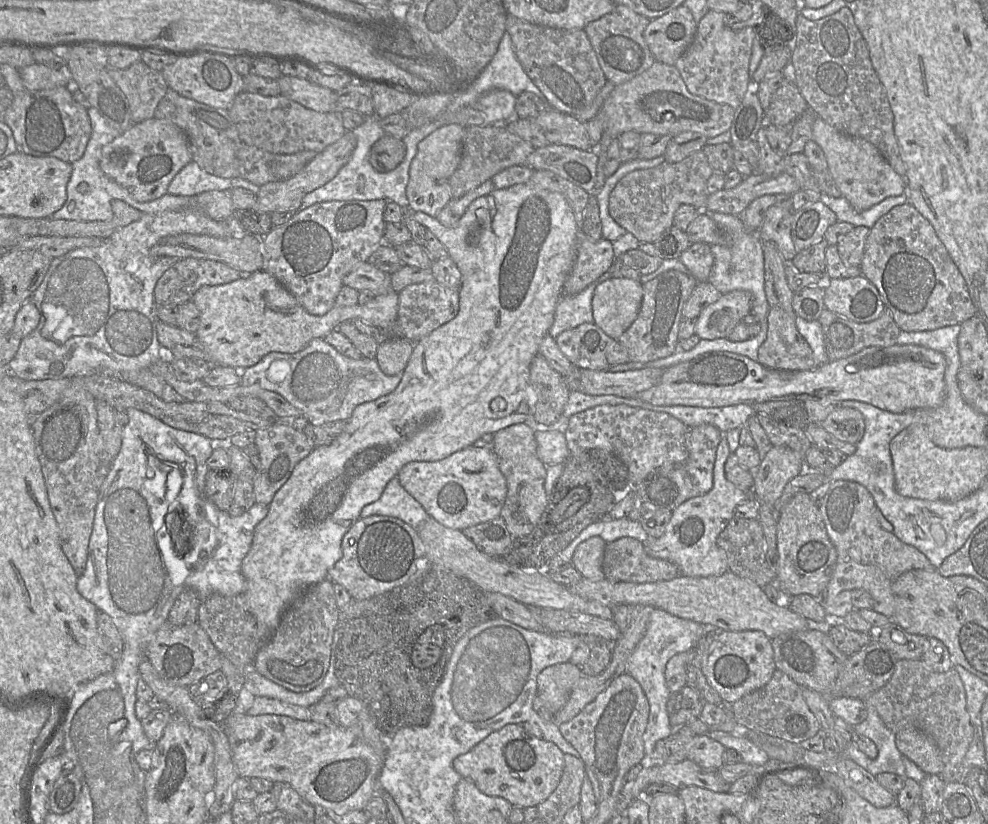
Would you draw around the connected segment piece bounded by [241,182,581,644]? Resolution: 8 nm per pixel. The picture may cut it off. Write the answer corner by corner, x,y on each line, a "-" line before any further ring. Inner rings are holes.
528,182
508,188
494,189
489,194
475,199
454,228
443,226
436,217
431,217
426,213
411,213
419,224
430,230
445,246
448,257
456,263
462,274
458,313
455,318
415,343
409,362
402,373
401,381
394,391
376,400
356,406
346,421
344,430
329,445
314,447
309,455
295,465
287,481
278,489
270,502
268,514
256,525
250,550
242,561
241,572
246,581
244,592
246,604
262,625
262,644
276,630
283,612
291,602
308,587
328,578
329,570
342,556
341,542
344,534
360,518
362,508
380,498
387,483
397,476
405,464
412,461
433,462
444,459
459,450
473,446
473,443
486,433
494,434
508,426
524,423
529,417
533,417
538,396
530,381
530,364
538,354
543,337
553,324
556,305
563,295
563,285
574,264
581,236
581,231
566,199
560,193
534,187

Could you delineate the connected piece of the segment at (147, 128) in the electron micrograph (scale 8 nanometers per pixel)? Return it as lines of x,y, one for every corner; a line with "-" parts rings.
155,118
132,126
102,148
102,172
129,192
138,202
156,200
168,191
178,172
192,161
188,139
174,124

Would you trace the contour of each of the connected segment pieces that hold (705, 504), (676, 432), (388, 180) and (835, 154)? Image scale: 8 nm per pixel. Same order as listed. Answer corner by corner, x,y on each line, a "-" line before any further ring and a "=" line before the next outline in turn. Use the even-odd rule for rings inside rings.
722,433
716,451
711,490
681,503
672,511
664,534
643,542
648,555
674,563
683,576
719,576
729,571
726,553
718,545
717,538
735,516
736,507
752,495
738,489
726,478
724,468
730,453
725,433
=
618,404
598,405
572,415
563,434
570,454
604,449
616,455
627,466
633,488
651,472
687,459
688,431
689,427
668,413
=
377,116
365,117
360,126
352,130
357,144
347,162
337,173
337,175
325,185
308,193
302,200
301,209
310,207
313,204
328,201
351,201
351,200
378,200
383,199
398,204
403,209
408,209
409,202
406,196
406,187
409,181
409,168
413,158
417,153
417,147
420,141
426,138
430,133
443,126
443,121
435,119
434,121
411,130
402,141
406,147
406,154
403,161
392,171
387,173
377,172
369,162
369,154
373,144
381,137
386,135
379,125
=
817,117
812,126
812,139
823,150
836,186
850,205
863,212
888,197
904,192
904,177
897,174
883,158
878,149
865,139
846,135
822,118

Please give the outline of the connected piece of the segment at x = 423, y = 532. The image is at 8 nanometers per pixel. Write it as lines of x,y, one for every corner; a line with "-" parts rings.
428,518
419,528
419,538
424,547
425,561
430,567
444,567
468,579
484,592
497,592
511,597
526,606
538,606
584,612
605,619
613,619
612,607
596,600
585,599
552,580
549,575
533,567
523,567
504,558
492,557
477,548
461,530
452,529

